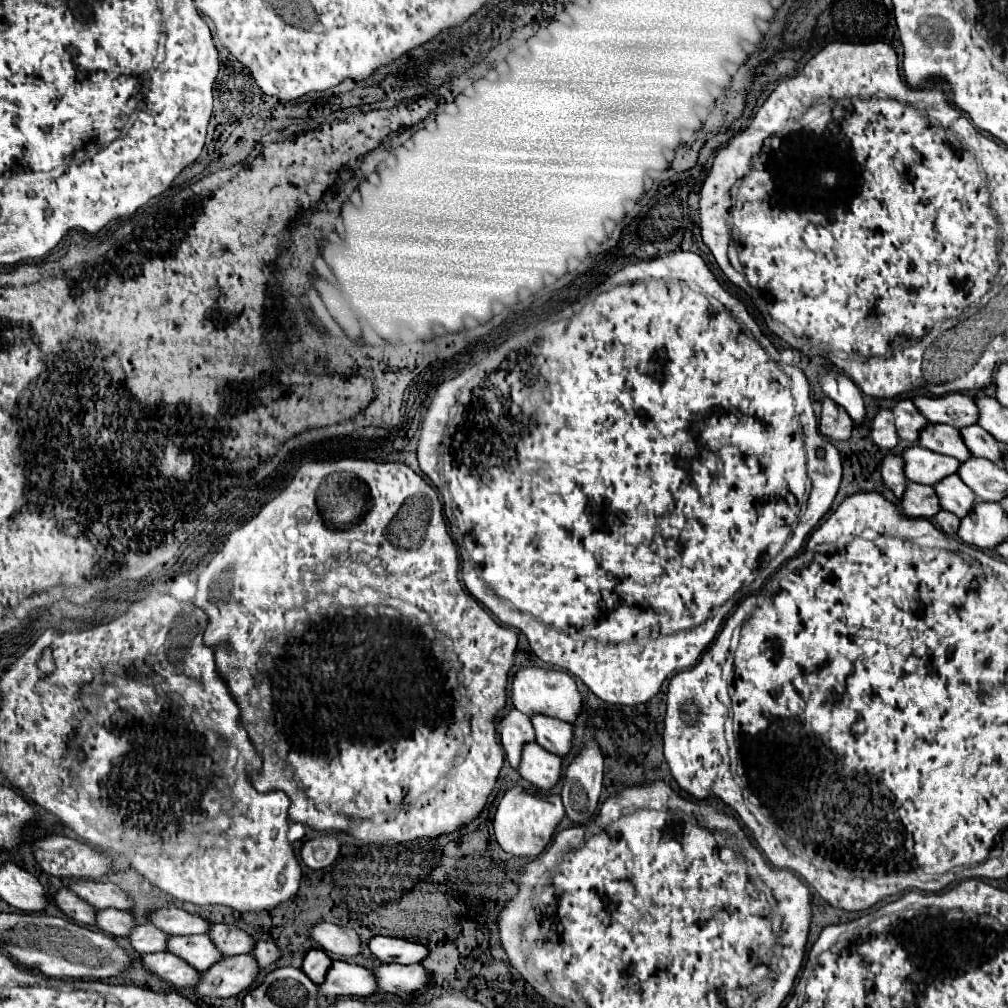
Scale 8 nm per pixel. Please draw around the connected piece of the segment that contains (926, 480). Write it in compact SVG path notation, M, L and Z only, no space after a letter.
M909 446L903 450L903 472L907 480L917 484L937 484L949 474L955 474L959 468L959 460L943 454L933 454L921 446Z

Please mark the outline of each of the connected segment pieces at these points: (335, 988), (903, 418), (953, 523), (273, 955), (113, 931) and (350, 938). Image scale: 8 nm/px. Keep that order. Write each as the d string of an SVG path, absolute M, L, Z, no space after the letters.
M333 960L325 982L317 988L317 994L321 996L371 996L377 992L379 988L373 974L367 968L345 960Z
M899 400L893 406L893 414L895 414L895 428L897 428L897 436L905 442L915 442L919 438L919 432L929 424L913 406L911 400Z
M939 510L939 512L935 514L935 522L937 522L937 524L943 528L943 532L947 532L947 534L955 534L957 528L959 528L959 518L957 518L955 514L945 512L945 510Z
M263 940L257 942L257 946L253 946L253 952L251 954L255 956L255 960L257 960L257 964L261 968L267 968L271 962L275 962L281 956L281 952L279 952L279 948L275 944L263 942Z
M97 910L95 912L95 924L101 932L111 936L127 936L133 928L133 916L123 910Z
M319 922L319 924L311 926L309 938L315 944L319 944L325 952L333 952L341 958L355 956L361 950L361 942L359 942L359 936L355 930L343 928L337 924L329 924L329 922Z

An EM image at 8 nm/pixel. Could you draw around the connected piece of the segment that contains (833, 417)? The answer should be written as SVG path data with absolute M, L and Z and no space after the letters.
M831 398L823 400L819 430L831 440L847 440L853 430L853 420L843 410L843 406L837 406L837 402L831 402Z

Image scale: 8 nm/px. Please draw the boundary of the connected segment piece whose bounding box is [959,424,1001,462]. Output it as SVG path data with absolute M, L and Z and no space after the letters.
M979 424L967 426L965 430L959 430L959 432L961 432L965 446L969 448L969 452L973 456L981 456L981 458L987 458L991 462L997 462L1001 458L999 442L989 432L985 432Z

